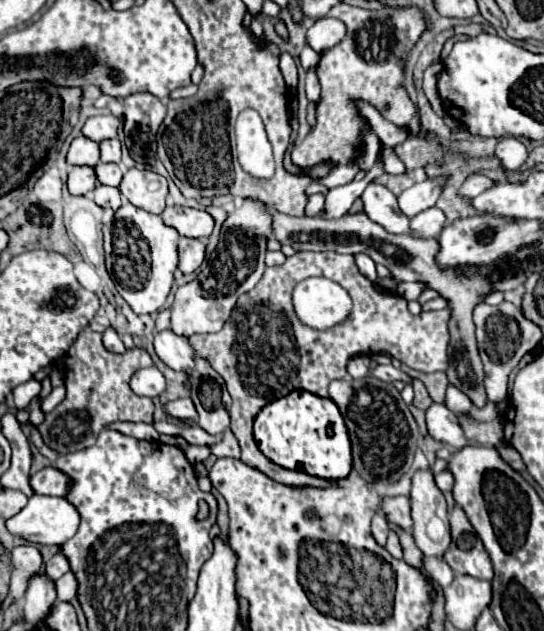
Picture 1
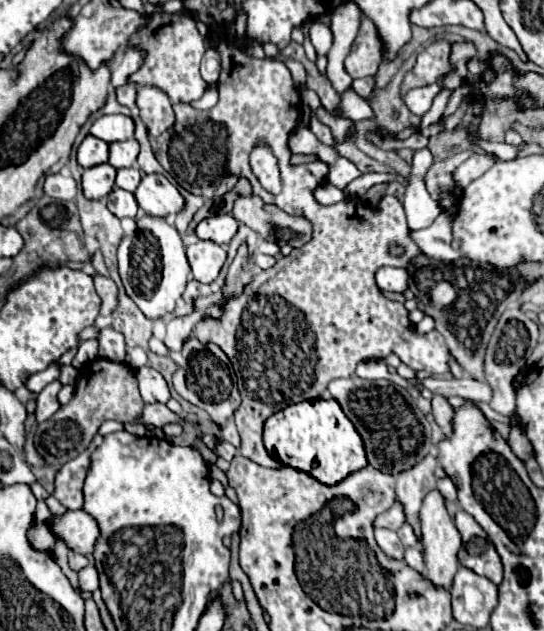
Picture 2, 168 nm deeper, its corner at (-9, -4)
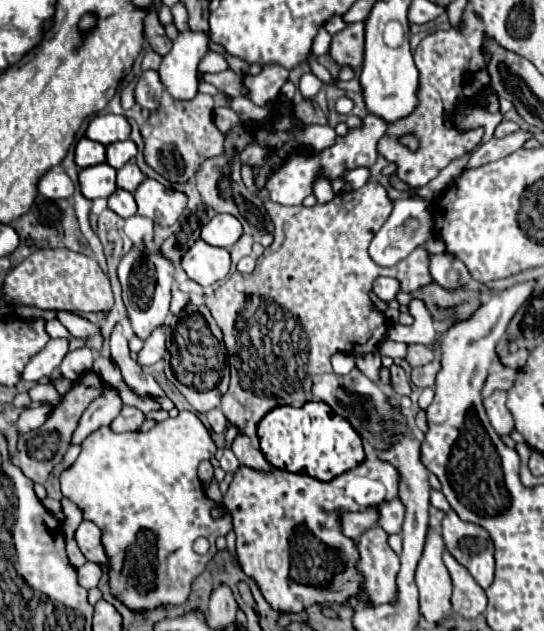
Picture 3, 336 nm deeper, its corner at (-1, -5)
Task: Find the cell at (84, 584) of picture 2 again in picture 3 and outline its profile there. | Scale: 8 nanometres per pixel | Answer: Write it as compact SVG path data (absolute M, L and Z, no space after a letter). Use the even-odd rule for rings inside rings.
M85 562L77 572L79 572L79 584L81 584L83 588L87 588L87 590L95 588L95 586L99 584L101 574L103 574L101 566L95 564L95 562Z

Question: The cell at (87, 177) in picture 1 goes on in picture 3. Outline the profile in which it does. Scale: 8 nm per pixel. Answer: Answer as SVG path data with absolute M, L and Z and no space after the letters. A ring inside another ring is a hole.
M97 164L83 168L79 172L79 184L85 198L107 198L117 190L115 184L115 170L109 168L109 164Z

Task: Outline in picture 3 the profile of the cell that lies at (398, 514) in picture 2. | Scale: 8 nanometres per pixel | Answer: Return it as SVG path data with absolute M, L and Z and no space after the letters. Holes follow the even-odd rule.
M365 508L359 512L343 512L341 530L345 532L345 536L357 540L357 536L361 536L365 530L369 530L377 522L377 518L379 518L379 514L375 508Z

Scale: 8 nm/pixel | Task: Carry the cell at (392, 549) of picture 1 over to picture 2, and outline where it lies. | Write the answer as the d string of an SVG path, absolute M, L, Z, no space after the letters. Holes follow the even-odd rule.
M405 523L405 525L397 531L397 535L399 535L399 539L401 539L401 543L403 543L405 547L419 547L417 535L415 535L413 527L409 527L409 523Z

